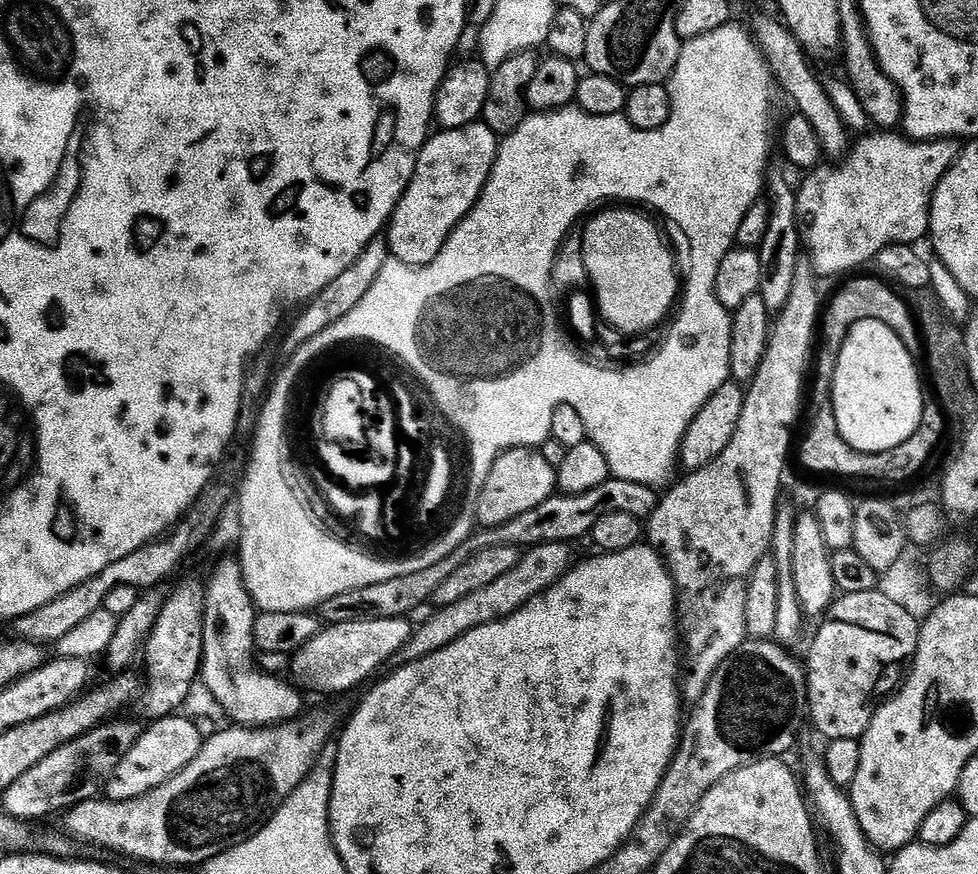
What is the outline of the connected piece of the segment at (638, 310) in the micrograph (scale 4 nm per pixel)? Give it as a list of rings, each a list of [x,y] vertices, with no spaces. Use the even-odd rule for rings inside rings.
[[[628,212],[600,216],[588,229],[586,280],[599,319],[608,323],[613,333],[640,336],[654,331],[668,315],[673,315],[682,292],[682,276],[676,273],[672,248],[664,238],[665,233],[654,226],[654,219]]]

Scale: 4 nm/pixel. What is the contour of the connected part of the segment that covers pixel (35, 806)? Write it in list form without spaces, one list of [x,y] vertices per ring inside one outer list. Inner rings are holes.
[[[116,718],[111,721],[105,721],[96,728],[92,728],[86,735],[79,736],[79,738],[71,740],[71,742],[63,744],[58,750],[54,750],[53,754],[48,754],[42,762],[34,767],[31,767],[26,774],[18,778],[13,786],[7,788],[2,794],[2,810],[5,814],[12,817],[18,817],[20,820],[27,820],[29,822],[36,822],[36,819],[54,814],[58,811],[67,811],[70,807],[77,804],[80,800],[79,794],[74,793],[74,790],[81,780],[84,772],[88,768],[88,772],[92,776],[105,777],[111,775],[114,769],[117,768],[118,762],[137,744],[137,740],[143,736],[149,727],[149,721],[141,718],[141,720],[120,720]]]

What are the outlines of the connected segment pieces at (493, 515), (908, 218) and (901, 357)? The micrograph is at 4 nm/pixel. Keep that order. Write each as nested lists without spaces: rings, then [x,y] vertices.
[[[509,448],[507,452],[501,452],[499,458],[490,472],[490,478],[486,482],[485,489],[482,490],[481,500],[477,502],[477,521],[485,529],[500,528],[518,518],[520,514],[526,514],[530,510],[534,510],[534,506],[542,506],[542,502],[546,502],[553,496],[558,488],[558,472],[553,468],[550,462],[546,462],[540,450],[534,448]]]
[[[884,130],[879,134],[880,136],[865,135],[863,138],[857,139],[855,143],[851,145],[850,151],[844,156],[841,168],[827,168],[827,166],[821,166],[811,173],[812,176],[804,185],[798,188],[796,193],[797,198],[797,214],[799,216],[799,223],[802,225],[802,244],[805,249],[808,248],[812,251],[812,264],[817,268],[815,271],[819,273],[821,277],[824,276],[836,276],[839,272],[848,272],[851,268],[856,268],[859,264],[875,261],[876,255],[882,251],[886,246],[891,244],[911,244],[915,245],[916,240],[920,240],[929,235],[930,232],[930,217],[932,214],[932,198],[936,195],[936,188],[940,184],[940,179],[948,173],[949,168],[956,162],[958,155],[958,148],[951,140],[930,140],[927,142],[917,142],[915,140],[909,140],[907,136],[903,134],[897,134],[892,130]]]
[[[863,320],[858,322],[850,330],[850,334],[846,338],[846,342],[842,346],[840,351],[840,357],[836,363],[835,370],[832,371],[831,385],[832,385],[832,412],[836,416],[838,422],[838,430],[840,437],[848,443],[854,450],[859,452],[871,452],[873,454],[879,454],[881,452],[889,452],[894,450],[898,446],[902,446],[902,442],[906,442],[914,434],[914,430],[918,430],[920,425],[920,419],[924,413],[924,401],[926,399],[926,393],[920,389],[920,372],[916,369],[918,364],[917,357],[910,354],[910,350],[906,350],[906,346],[902,342],[902,338],[896,333],[895,328],[886,326],[880,320]]]

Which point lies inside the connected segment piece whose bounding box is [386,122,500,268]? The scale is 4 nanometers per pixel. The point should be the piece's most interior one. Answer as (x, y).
(454, 166)

